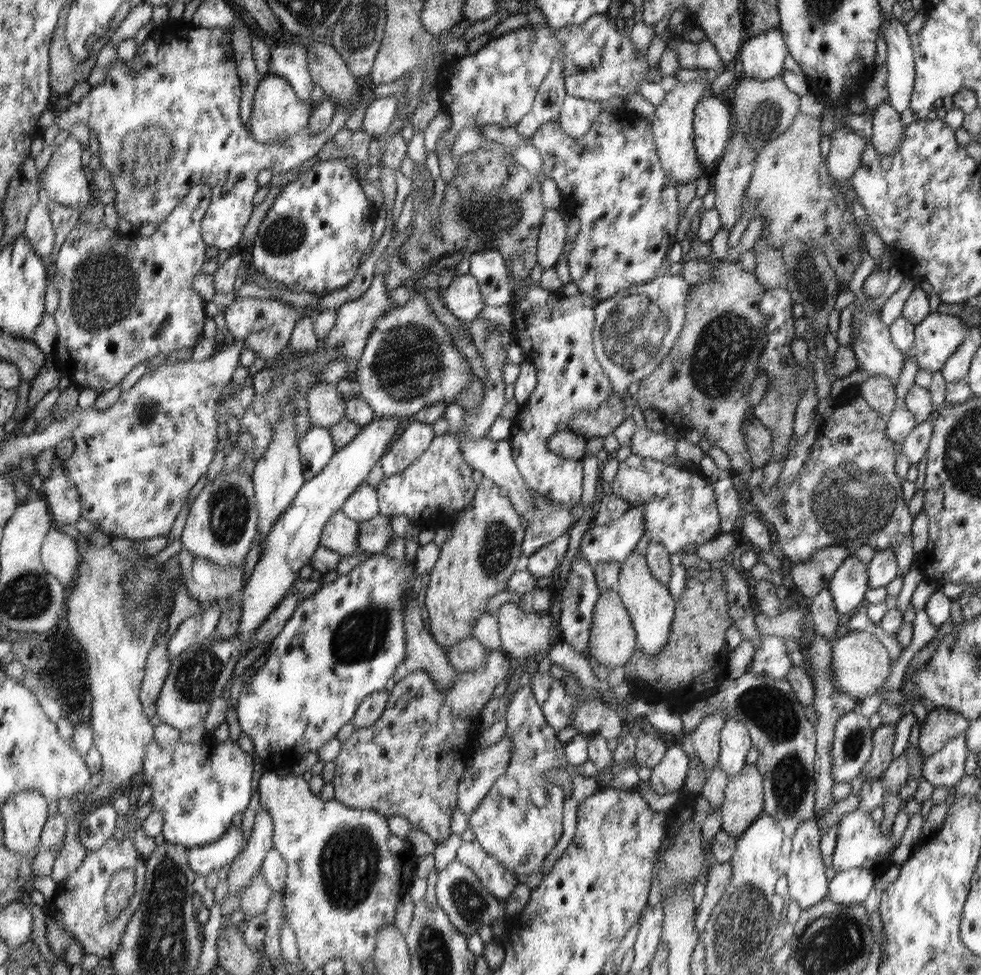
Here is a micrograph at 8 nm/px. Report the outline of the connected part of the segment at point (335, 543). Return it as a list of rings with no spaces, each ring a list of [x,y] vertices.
[[[342,509],[326,524],[322,546],[348,557],[360,553],[358,548],[359,522],[346,516]]]

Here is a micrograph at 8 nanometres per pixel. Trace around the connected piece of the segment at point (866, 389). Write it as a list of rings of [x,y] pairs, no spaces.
[[[873,375],[859,384],[860,396],[880,416],[891,415],[895,410],[895,385],[888,378]]]

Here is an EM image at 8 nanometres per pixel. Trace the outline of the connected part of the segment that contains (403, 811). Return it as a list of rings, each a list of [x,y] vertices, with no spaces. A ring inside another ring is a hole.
[[[487,650],[487,659],[485,660],[485,663],[476,670],[459,672],[459,677],[454,681],[454,685],[452,685],[450,689],[446,689],[446,691],[440,691],[440,689],[436,687],[436,681],[432,681],[432,677],[423,670],[412,672],[408,674],[408,676],[405,676],[405,678],[402,678],[402,680],[396,682],[396,687],[392,688],[392,692],[390,693],[387,708],[378,722],[368,728],[356,728],[352,733],[352,736],[341,743],[339,755],[334,761],[335,775],[332,780],[332,786],[334,786],[334,799],[342,801],[344,804],[348,805],[348,808],[354,807],[375,810],[388,819],[392,816],[403,816],[411,824],[411,828],[420,828],[422,832],[426,832],[435,845],[446,840],[451,835],[452,815],[458,807],[458,785],[467,768],[466,760],[470,761],[470,752],[472,752],[472,748],[454,748],[454,746],[472,746],[472,734],[480,734],[481,732],[479,727],[480,711],[490,700],[494,688],[504,680],[504,676],[506,676],[506,672],[508,672],[508,666],[510,666],[510,664],[508,664],[508,660],[506,660],[506,655],[502,654],[499,650]]]

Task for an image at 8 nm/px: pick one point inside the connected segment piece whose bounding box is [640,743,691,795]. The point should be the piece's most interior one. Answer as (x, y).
(669, 775)

